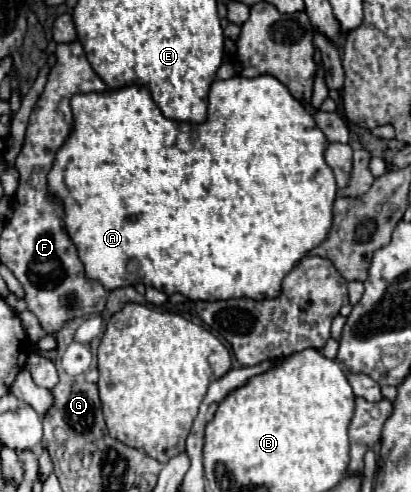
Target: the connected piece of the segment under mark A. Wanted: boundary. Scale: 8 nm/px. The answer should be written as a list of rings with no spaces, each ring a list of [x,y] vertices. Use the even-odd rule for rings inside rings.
[[[259,75],[253,79],[231,77],[225,81],[215,79],[207,102],[207,121],[201,125],[185,125],[185,131],[189,133],[179,133],[181,125],[161,115],[147,87],[127,85],[123,89],[75,95],[71,99],[75,125],[65,145],[57,151],[55,163],[49,171],[49,191],[57,195],[65,205],[65,227],[71,241],[77,247],[79,259],[85,265],[87,277],[99,281],[107,291],[143,281],[143,285],[153,285],[165,295],[181,293],[191,301],[219,301],[219,299],[243,299],[243,297],[271,299],[275,295],[281,295],[281,281],[299,263],[299,259],[303,259],[307,251],[311,251],[311,247],[317,247],[319,243],[323,243],[323,239],[327,239],[327,227],[331,227],[331,207],[337,197],[337,185],[335,185],[335,175],[325,161],[325,151],[329,143],[323,131],[317,127],[313,115],[309,115],[305,107],[273,75]]]

